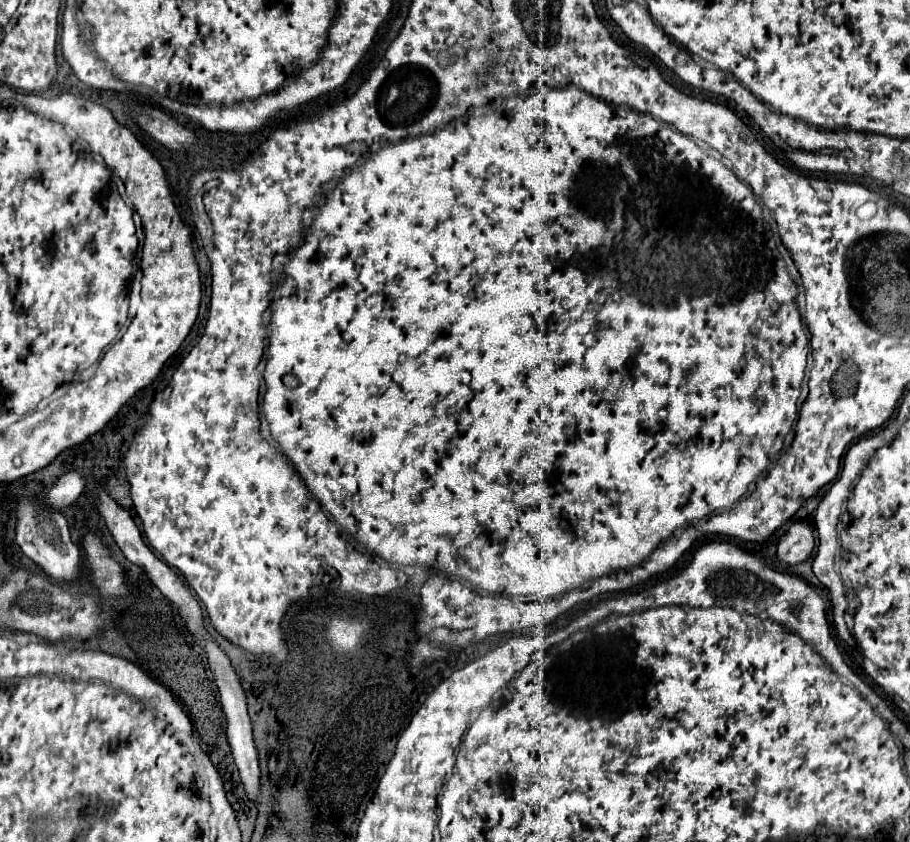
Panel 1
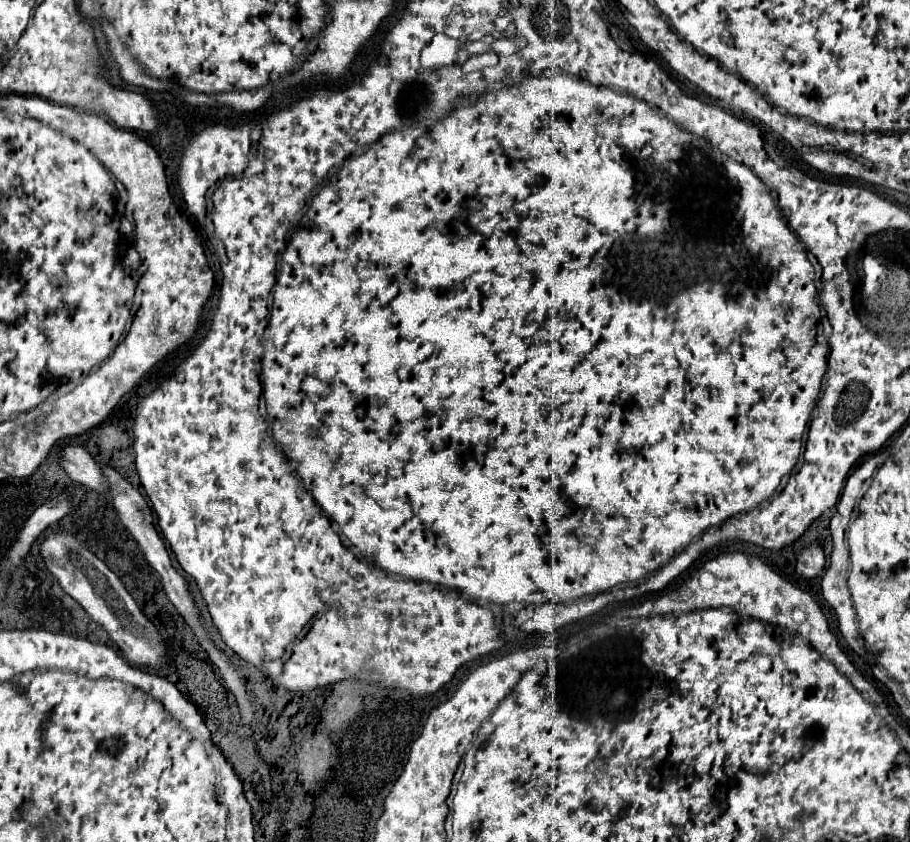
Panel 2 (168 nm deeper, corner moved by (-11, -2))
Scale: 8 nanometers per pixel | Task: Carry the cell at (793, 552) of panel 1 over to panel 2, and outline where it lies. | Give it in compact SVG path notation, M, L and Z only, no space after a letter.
M810 545L810 547L804 547L800 551L800 555L796 559L796 571L798 571L798 575L802 575L806 579L812 579L822 571L824 563L826 563L826 559L824 559L822 547Z

